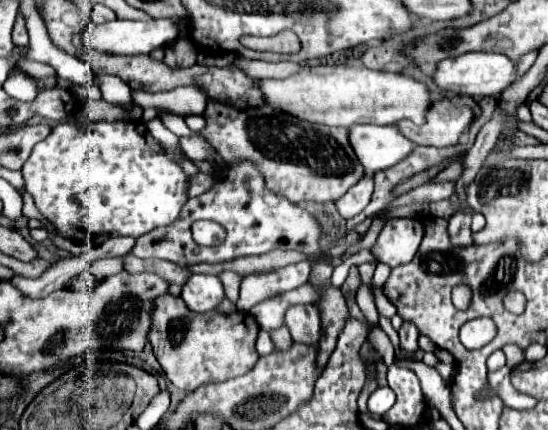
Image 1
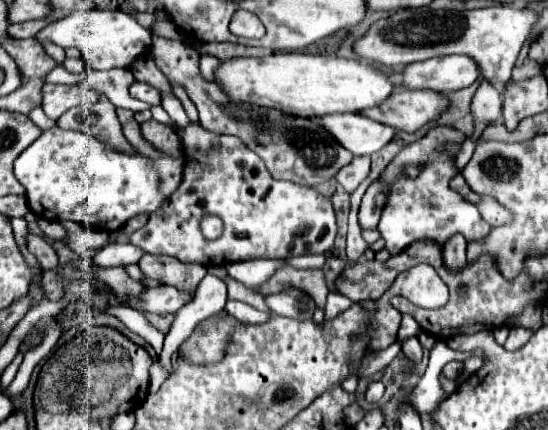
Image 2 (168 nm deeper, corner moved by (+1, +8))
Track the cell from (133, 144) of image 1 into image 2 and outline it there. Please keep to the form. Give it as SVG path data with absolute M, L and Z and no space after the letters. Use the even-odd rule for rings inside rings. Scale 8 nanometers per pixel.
M51 127L41 133L17 159L15 177L27 189L29 209L49 221L75 221L99 231L119 231L131 217L155 213L165 197L159 191L161 173L147 155L127 155L103 141Z

